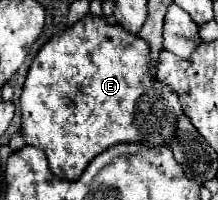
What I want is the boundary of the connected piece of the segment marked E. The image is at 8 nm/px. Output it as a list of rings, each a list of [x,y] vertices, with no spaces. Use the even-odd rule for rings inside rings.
[[[85,16],[71,28],[51,36],[37,52],[29,68],[21,94],[21,134],[25,144],[41,148],[47,156],[49,170],[63,180],[79,180],[87,164],[119,142],[141,142],[147,146],[169,144],[177,116],[183,114],[177,94],[157,78],[149,78],[149,48],[147,44],[125,32],[121,26],[111,26],[105,18]]]

